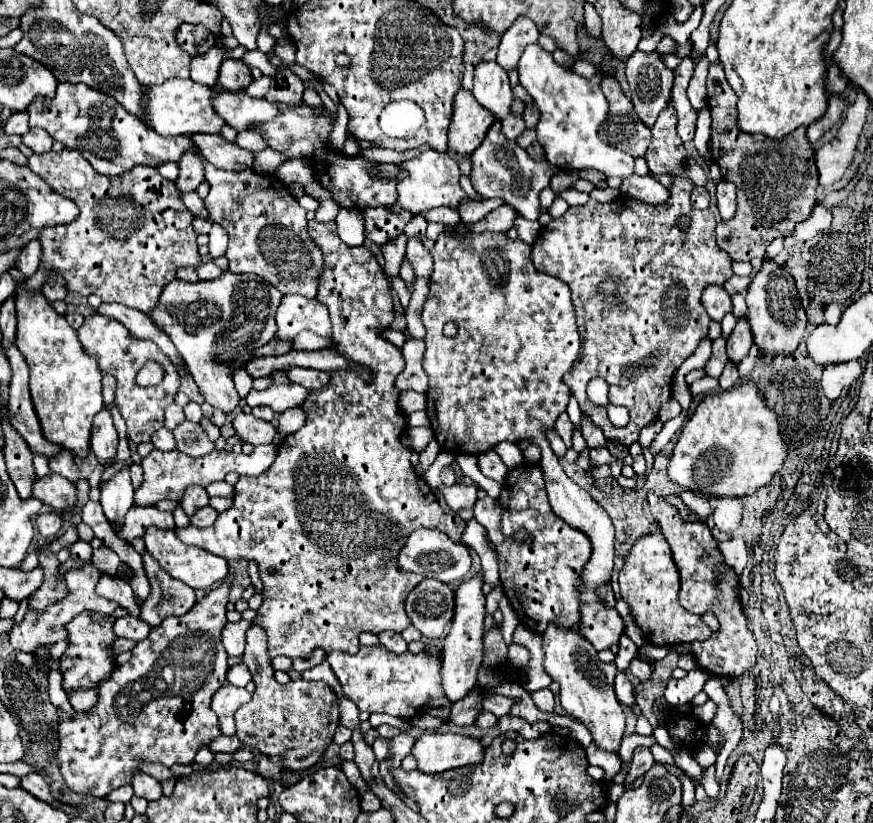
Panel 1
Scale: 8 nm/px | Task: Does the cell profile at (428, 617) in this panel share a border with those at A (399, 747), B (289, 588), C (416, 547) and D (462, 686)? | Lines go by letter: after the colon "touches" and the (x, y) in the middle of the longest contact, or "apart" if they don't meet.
A: apart
B: touches (405, 601)
C: touches (437, 579)
D: touches (454, 606)

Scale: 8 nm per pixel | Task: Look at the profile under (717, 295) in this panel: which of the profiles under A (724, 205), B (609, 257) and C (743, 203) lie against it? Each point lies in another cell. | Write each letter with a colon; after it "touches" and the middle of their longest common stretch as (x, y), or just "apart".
A: apart
B: touches (702, 302)
C: apart

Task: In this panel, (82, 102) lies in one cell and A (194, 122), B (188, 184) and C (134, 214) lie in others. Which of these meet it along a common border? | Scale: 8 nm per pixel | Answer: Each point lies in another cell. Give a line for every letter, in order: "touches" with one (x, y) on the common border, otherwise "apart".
A: touches (159, 133)
B: touches (185, 152)
C: touches (104, 174)

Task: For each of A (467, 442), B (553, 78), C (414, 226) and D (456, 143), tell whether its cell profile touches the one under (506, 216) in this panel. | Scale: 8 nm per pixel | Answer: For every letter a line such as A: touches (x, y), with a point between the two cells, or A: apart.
A: touches (487, 231)
B: apart
C: apart
D: apart

